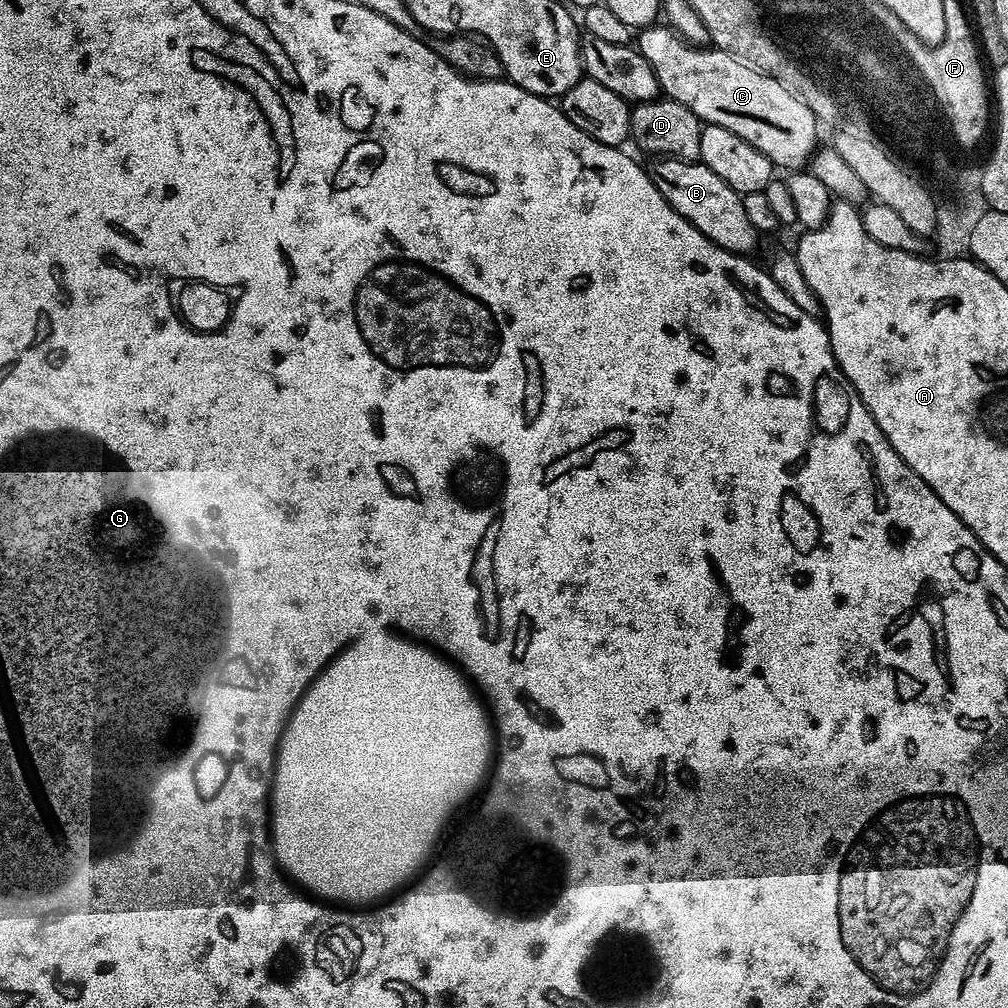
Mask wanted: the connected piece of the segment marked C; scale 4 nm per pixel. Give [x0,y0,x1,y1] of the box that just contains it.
[638,26,818,170]

